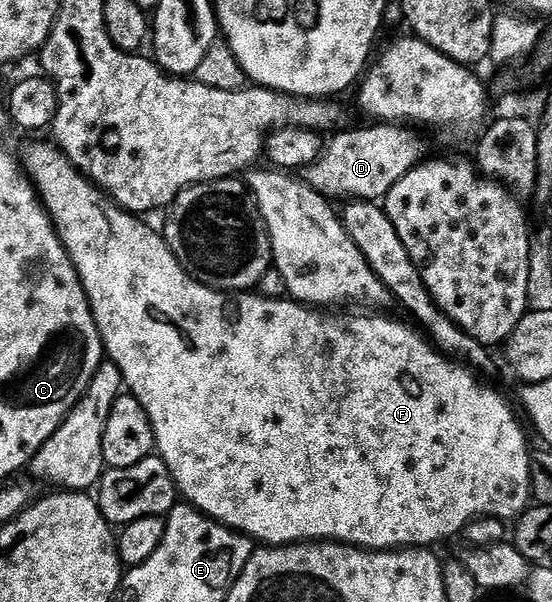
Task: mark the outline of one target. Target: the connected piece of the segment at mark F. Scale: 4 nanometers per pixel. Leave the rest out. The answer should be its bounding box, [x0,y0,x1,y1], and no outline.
[26,142,534,551]

